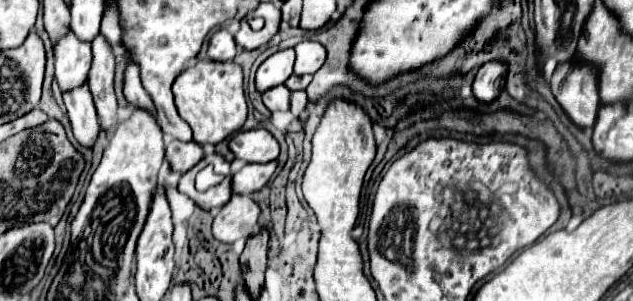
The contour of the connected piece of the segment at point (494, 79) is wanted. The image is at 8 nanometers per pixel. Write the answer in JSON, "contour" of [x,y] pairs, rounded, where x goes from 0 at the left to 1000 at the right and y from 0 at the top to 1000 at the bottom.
{"contour":[[[768,206],[758,219],[746,299],[749,326],[761,346],[777,346],[799,279],[799,219],[793,206]]]}

